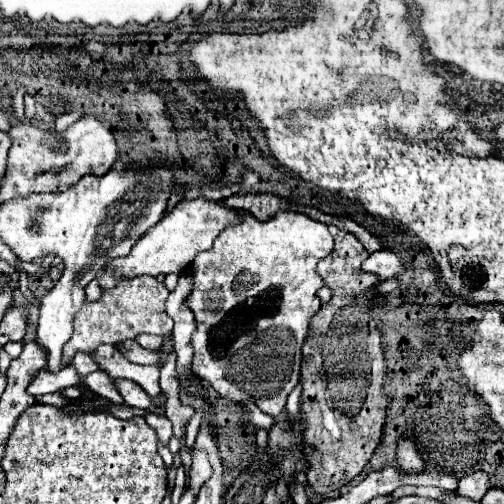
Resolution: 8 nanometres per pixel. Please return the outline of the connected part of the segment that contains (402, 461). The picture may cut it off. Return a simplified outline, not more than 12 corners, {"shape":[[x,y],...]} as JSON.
{"shape":[[412,440],[398,442],[402,472],[422,472],[424,458]]}

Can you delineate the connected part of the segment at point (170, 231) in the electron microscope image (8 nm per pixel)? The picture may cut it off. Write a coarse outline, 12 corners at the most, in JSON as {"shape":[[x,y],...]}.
{"shape":[[180,202],[96,280],[182,274],[238,222],[220,202]]}

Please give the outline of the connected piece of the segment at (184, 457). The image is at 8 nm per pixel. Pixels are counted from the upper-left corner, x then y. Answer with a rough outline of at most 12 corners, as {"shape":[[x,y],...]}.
{"shape":[[185,436],[180,440],[179,452],[185,469],[186,483],[184,490],[188,488],[189,472],[192,463],[191,454],[185,447]]}

